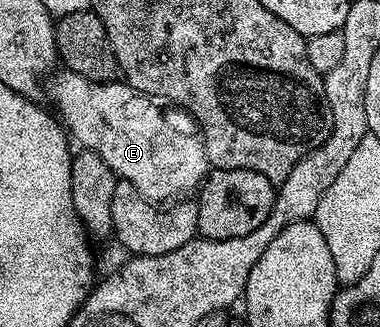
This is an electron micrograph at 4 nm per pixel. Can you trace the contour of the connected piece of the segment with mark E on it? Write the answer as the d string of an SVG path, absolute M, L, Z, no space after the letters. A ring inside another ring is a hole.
M61 72L53 74L54 82L50 85L50 97L58 108L61 124L81 148L96 151L118 180L132 183L140 195L155 203L163 203L169 197L185 198L206 180L205 145L197 136L189 137L173 129L145 93L137 93L118 79L95 83L84 79L84 75Z

